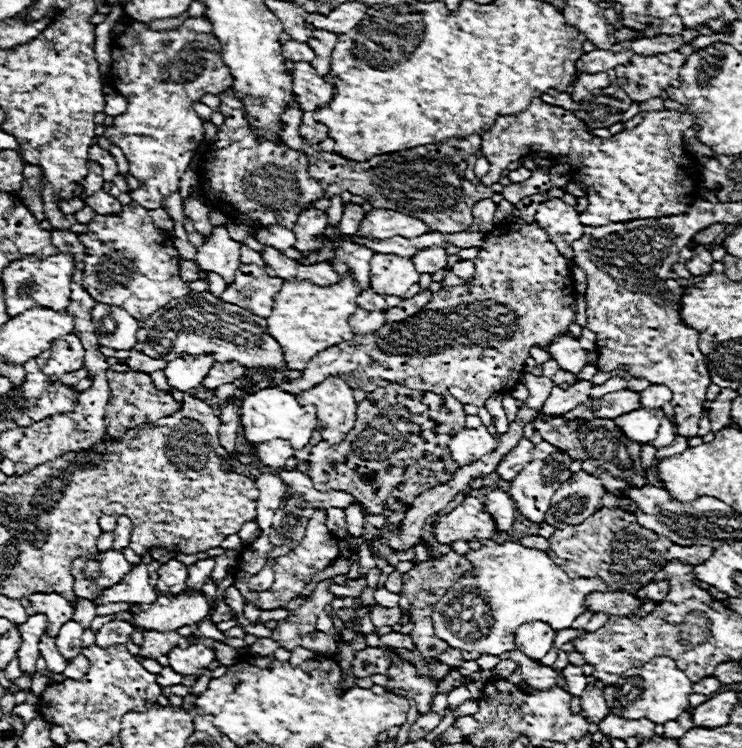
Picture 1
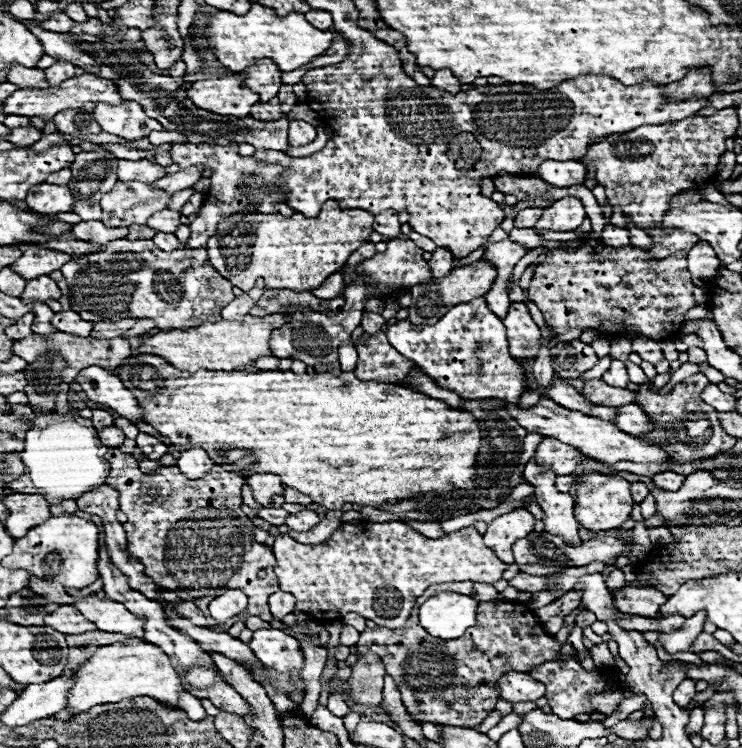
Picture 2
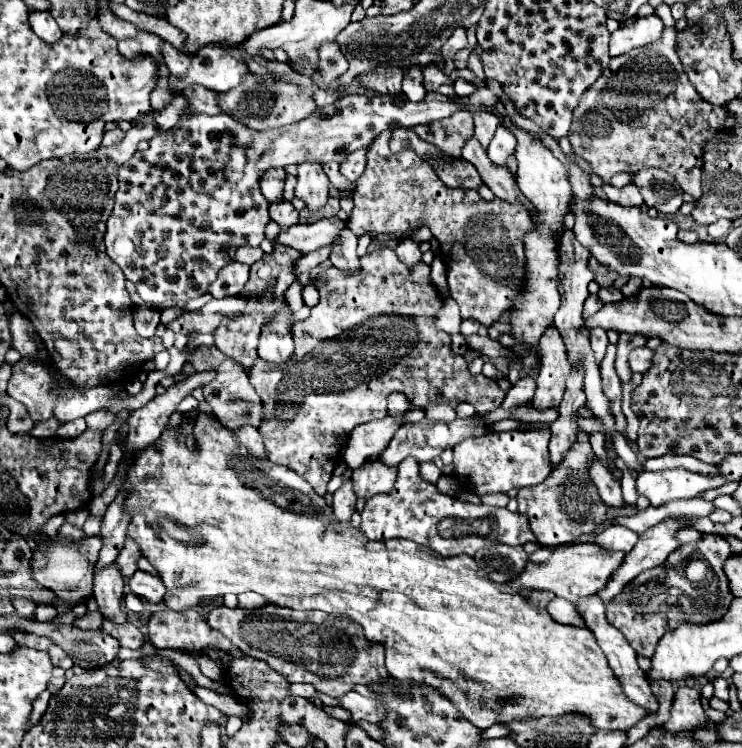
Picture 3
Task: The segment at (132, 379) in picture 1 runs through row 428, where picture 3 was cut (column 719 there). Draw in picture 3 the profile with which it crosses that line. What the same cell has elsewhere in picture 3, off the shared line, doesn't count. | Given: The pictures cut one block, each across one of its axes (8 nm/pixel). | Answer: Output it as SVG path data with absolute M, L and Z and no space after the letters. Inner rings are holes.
M672 26L672 28L664 28L664 34L660 36L660 42L654 42L652 46L642 46L642 48L630 50L628 54L622 54L622 56L616 56L616 58L610 60L608 68L602 72L602 76L596 80L596 84L584 92L584 96L580 100L580 106L574 110L574 120L572 120L572 128L570 128L570 136L568 138L570 138L570 144L572 144L574 156L576 158L584 158L592 166L592 172L598 174L606 184L618 172L636 174L642 168L662 168L680 184L680 188L684 192L688 192L694 200L698 200L700 194L702 194L702 190L700 190L700 180L702 180L702 146L710 138L714 138L718 134L718 130L722 130L724 120L726 120L726 108L724 106L712 106L712 104L704 102L700 98L700 94L696 94L696 88L688 82L688 76L684 74L682 62L680 62L680 58L676 54L676 28Z

